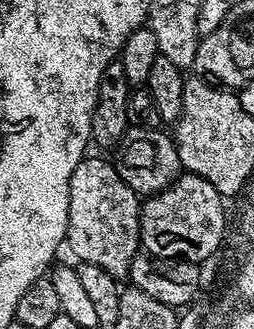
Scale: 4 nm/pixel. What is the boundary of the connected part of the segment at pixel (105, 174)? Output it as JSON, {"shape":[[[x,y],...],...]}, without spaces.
{"shape":[[[88,154],[69,178],[69,226],[66,247],[79,264],[101,266],[110,276],[127,276],[133,258],[140,255],[139,209],[141,197],[117,174],[110,159]]]}

